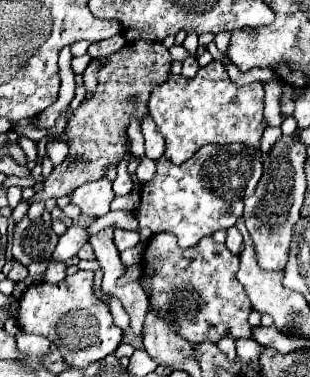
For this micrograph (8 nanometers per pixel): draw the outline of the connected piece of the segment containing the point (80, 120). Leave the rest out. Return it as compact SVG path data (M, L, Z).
M135 41L131 45L125 45L119 53L107 57L107 63L99 71L99 85L95 93L75 109L69 121L67 135L71 149L67 161L53 169L49 179L43 183L43 189L37 191L27 203L31 205L35 201L65 197L79 185L101 179L109 163L119 163L129 149L127 127L133 107L127 107L127 99L137 97L135 113L141 119L147 113L147 99L151 95L153 85L163 83L167 79L171 63L173 59L169 57L167 47L163 47L159 41Z

